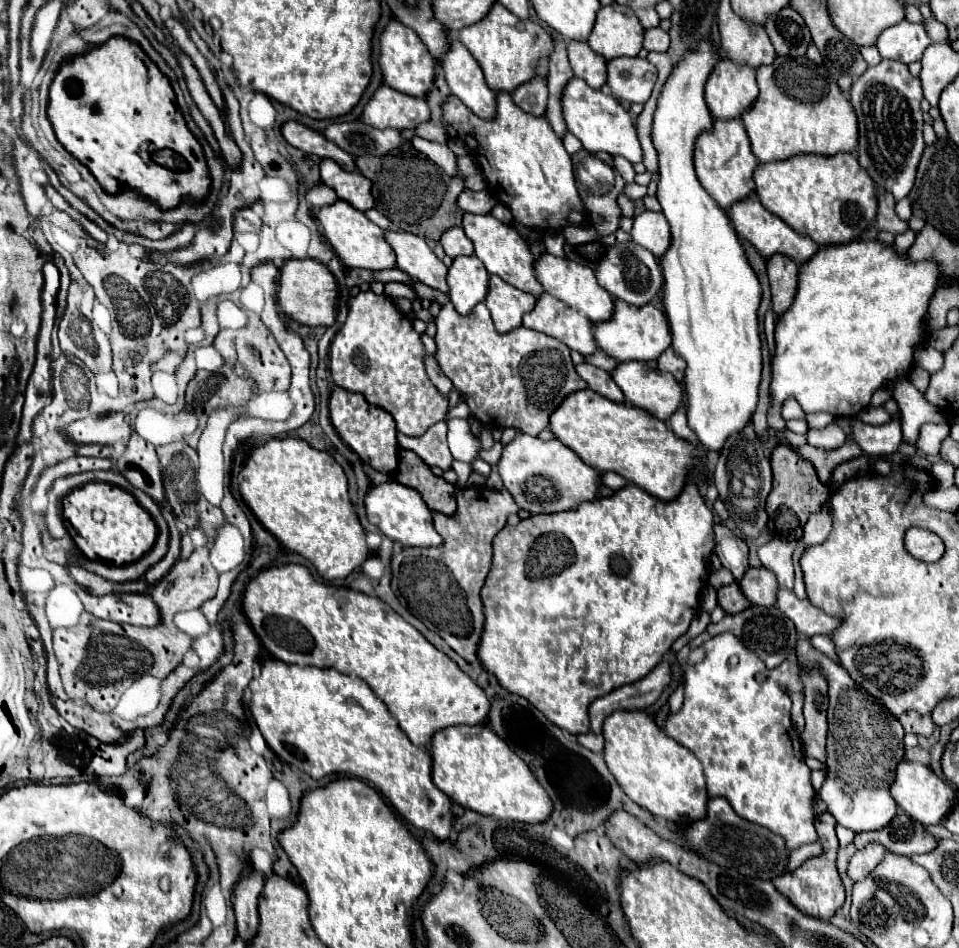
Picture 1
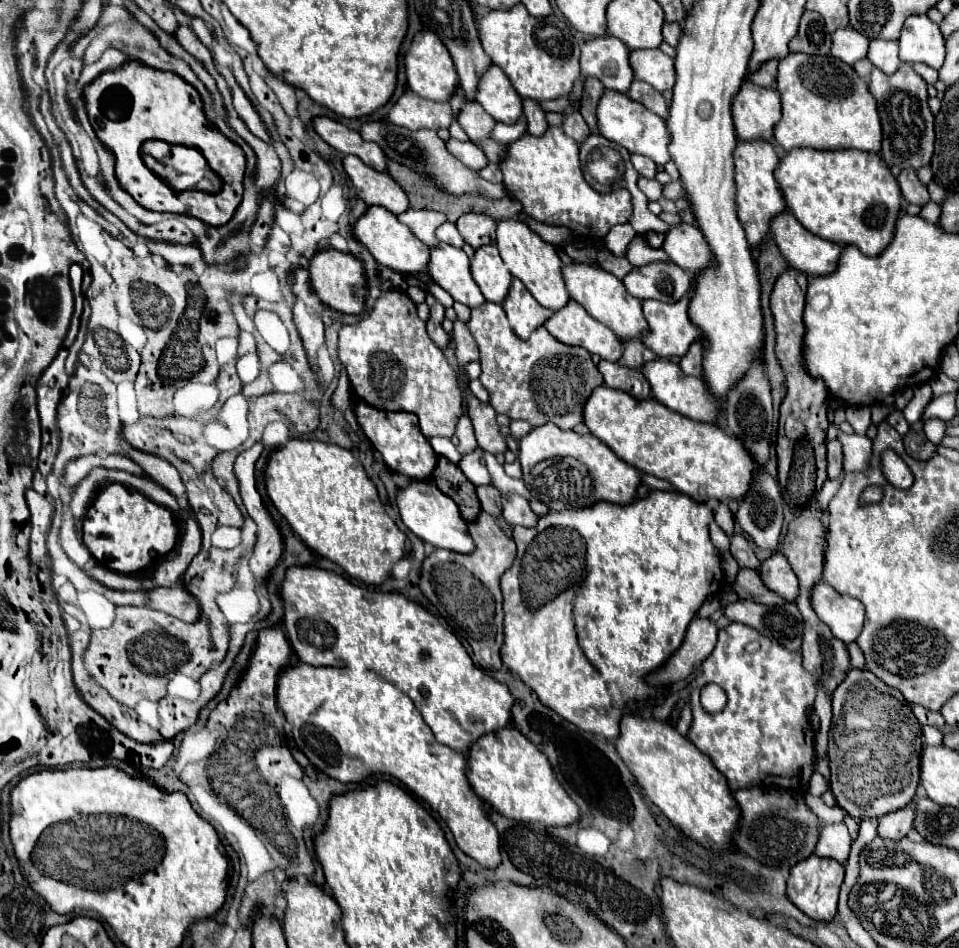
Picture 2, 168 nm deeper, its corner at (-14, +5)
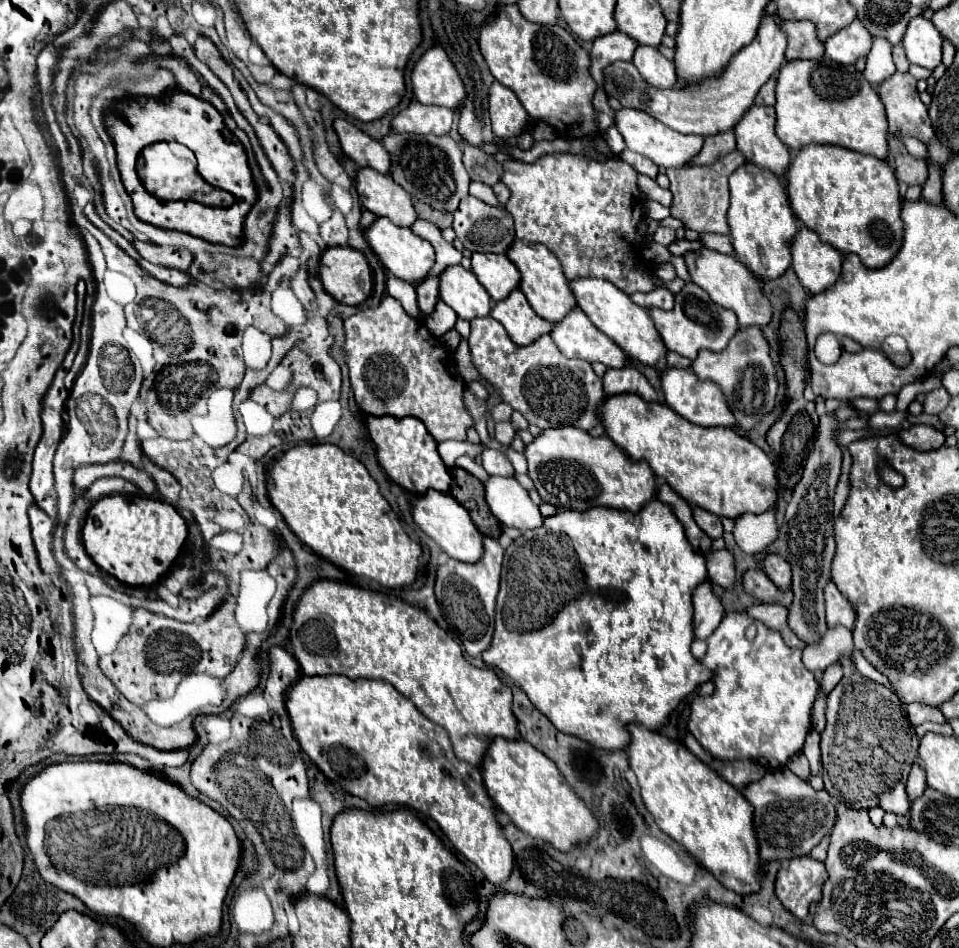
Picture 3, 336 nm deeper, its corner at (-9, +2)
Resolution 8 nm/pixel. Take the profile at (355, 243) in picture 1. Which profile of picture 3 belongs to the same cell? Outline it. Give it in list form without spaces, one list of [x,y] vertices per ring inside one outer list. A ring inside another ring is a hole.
[[[378,217],[370,227],[366,227],[364,237],[366,237],[368,245],[374,247],[374,253],[378,255],[382,265],[388,271],[392,271],[398,279],[404,279],[408,283],[414,283],[416,279],[424,279],[426,273],[430,271],[430,267],[434,265],[432,245],[426,239],[414,235],[410,229],[394,225],[388,217]]]

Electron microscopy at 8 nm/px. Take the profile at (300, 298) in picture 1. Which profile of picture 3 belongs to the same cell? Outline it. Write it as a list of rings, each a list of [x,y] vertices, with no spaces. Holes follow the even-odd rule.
[[[330,247],[320,259],[318,277],[324,291],[344,305],[360,305],[372,291],[368,261],[352,247]]]

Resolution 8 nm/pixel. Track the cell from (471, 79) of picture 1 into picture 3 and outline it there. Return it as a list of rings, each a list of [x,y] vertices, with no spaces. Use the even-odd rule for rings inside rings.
[[[494,81],[490,87],[488,101],[490,101],[490,119],[494,135],[498,139],[510,139],[520,135],[524,123],[528,121],[528,113],[526,109],[522,109],[518,97],[514,97],[514,91]]]

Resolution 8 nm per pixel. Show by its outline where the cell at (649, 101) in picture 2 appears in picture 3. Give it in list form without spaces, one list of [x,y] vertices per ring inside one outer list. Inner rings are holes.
[[[778,13],[764,15],[760,29],[750,45],[740,49],[730,63],[726,65],[722,77],[718,79],[706,79],[706,83],[698,87],[684,87],[684,89],[656,89],[648,85],[638,69],[632,63],[612,63],[606,67],[606,83],[604,89],[608,95],[616,97],[622,107],[638,109],[666,127],[678,131],[678,133],[696,133],[696,135],[718,135],[724,131],[734,129],[734,125],[742,119],[742,113],[754,103],[754,97],[758,95],[760,87],[768,81],[770,75],[778,73],[778,69],[784,65],[784,53],[786,53],[786,33],[782,31],[782,17]]]

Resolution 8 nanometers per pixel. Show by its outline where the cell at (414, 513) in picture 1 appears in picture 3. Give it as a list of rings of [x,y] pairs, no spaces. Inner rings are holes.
[[[428,489],[426,493],[418,495],[412,505],[412,519],[414,523],[438,543],[438,547],[452,559],[464,561],[464,563],[476,563],[482,557],[482,539],[484,535],[474,527],[468,511],[458,505],[448,493],[440,493],[434,489]]]

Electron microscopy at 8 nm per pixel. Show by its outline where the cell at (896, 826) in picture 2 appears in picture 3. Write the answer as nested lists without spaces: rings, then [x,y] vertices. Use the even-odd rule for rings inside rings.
[[[914,763],[912,771],[910,771],[910,779],[908,779],[908,783],[906,783],[906,795],[910,797],[910,803],[916,801],[918,797],[922,797],[924,789],[926,789],[926,777],[924,777],[924,771]]]

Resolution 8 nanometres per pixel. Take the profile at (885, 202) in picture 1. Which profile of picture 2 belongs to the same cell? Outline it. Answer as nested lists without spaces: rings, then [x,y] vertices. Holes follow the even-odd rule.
[[[903,168],[901,174],[899,174],[899,186],[901,186],[901,192],[903,192],[903,198],[909,202],[909,204],[927,204],[929,202],[929,192],[927,192],[927,186],[919,182],[917,174],[913,168]]]

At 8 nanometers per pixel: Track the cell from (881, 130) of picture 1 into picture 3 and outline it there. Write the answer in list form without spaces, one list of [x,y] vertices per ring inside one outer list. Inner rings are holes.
[[[894,73],[878,85],[878,95],[886,107],[888,131],[892,137],[906,135],[916,137],[922,143],[930,143],[934,137],[928,107],[920,101],[916,91],[916,79],[910,73]]]

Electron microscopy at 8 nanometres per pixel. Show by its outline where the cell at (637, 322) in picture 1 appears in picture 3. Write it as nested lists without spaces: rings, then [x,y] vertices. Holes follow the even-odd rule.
[[[690,281],[682,287],[680,293],[676,293],[672,311],[662,311],[658,307],[652,307],[648,311],[650,311],[650,317],[662,337],[666,349],[674,351],[682,357],[688,357],[690,361],[696,357],[696,353],[700,349],[722,351],[728,345],[728,341],[734,337],[734,333],[738,331],[738,321],[736,321],[734,313],[730,313],[728,309],[722,309],[720,305],[710,301],[708,293]]]

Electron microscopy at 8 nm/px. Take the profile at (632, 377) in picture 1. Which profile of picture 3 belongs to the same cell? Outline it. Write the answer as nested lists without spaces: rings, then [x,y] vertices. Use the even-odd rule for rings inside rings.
[[[672,367],[664,369],[660,373],[660,389],[664,395],[664,403],[694,425],[702,425],[702,427],[734,427],[736,425],[736,419],[726,407],[726,399],[720,387],[710,381],[698,381],[690,369],[672,369]]]

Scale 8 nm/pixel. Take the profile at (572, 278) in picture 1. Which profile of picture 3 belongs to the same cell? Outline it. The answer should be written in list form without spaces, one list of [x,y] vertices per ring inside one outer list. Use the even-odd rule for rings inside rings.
[[[580,277],[570,281],[570,289],[576,297],[576,303],[588,319],[604,333],[608,335],[616,345],[620,345],[630,359],[636,359],[646,365],[658,363],[662,355],[666,355],[666,347],[648,315],[648,309],[636,305],[630,301],[628,295],[624,295],[616,285],[612,285],[606,279],[594,279],[594,277]]]

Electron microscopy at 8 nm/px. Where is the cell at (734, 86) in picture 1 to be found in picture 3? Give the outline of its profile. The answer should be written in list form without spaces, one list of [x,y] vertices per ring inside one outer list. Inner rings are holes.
[[[752,105],[744,117],[738,121],[738,125],[734,127],[734,135],[736,135],[736,143],[738,143],[738,151],[744,153],[746,161],[760,165],[764,169],[770,169],[776,175],[782,175],[790,163],[790,151],[788,147],[776,137],[774,133],[774,123],[776,123],[776,113],[774,107],[768,105]]]

